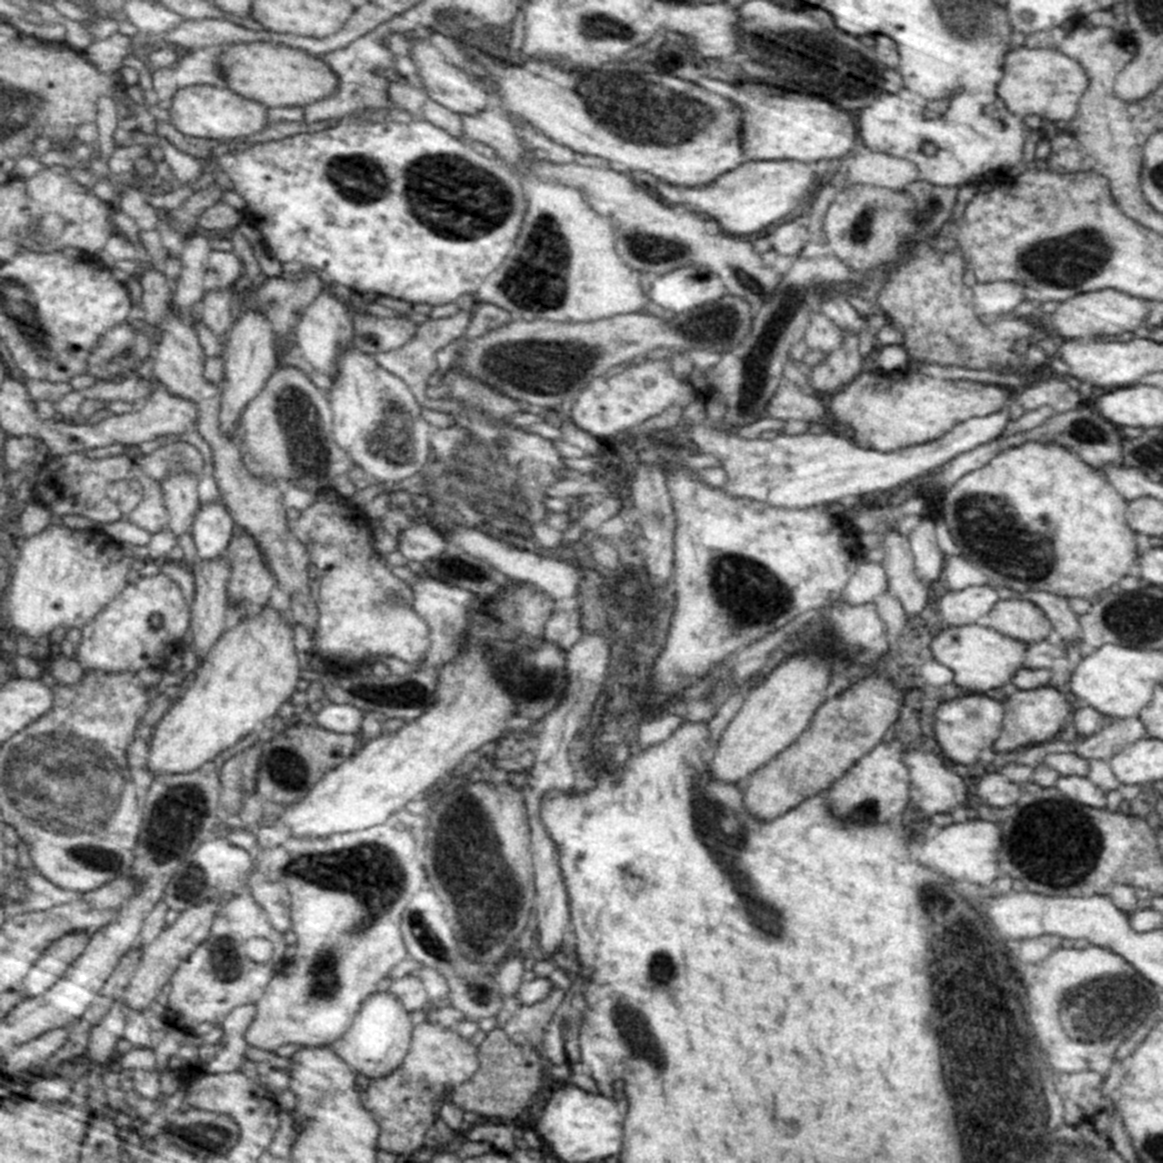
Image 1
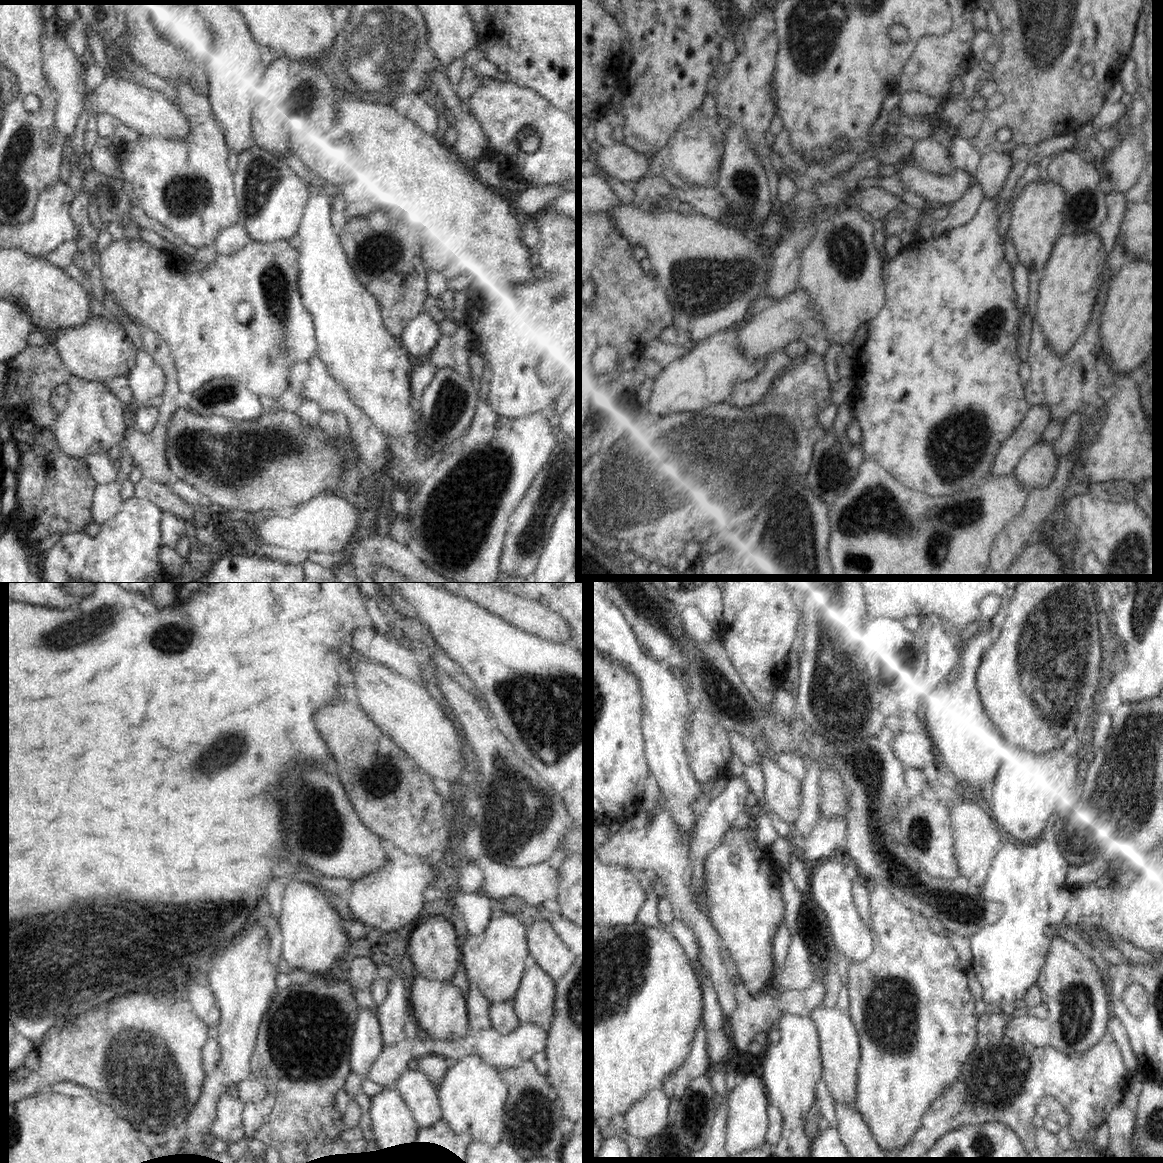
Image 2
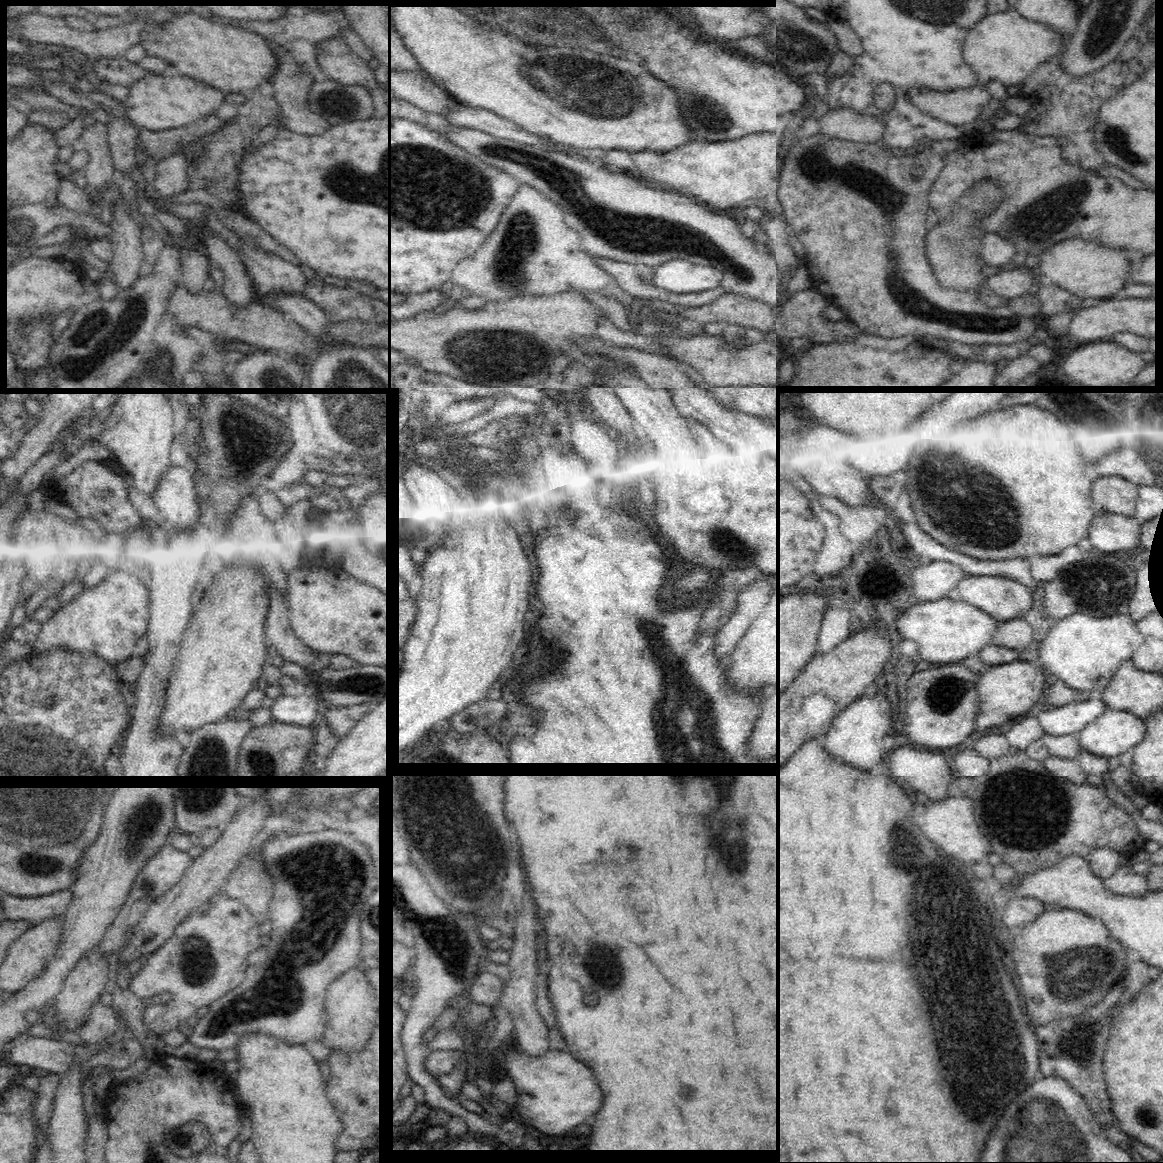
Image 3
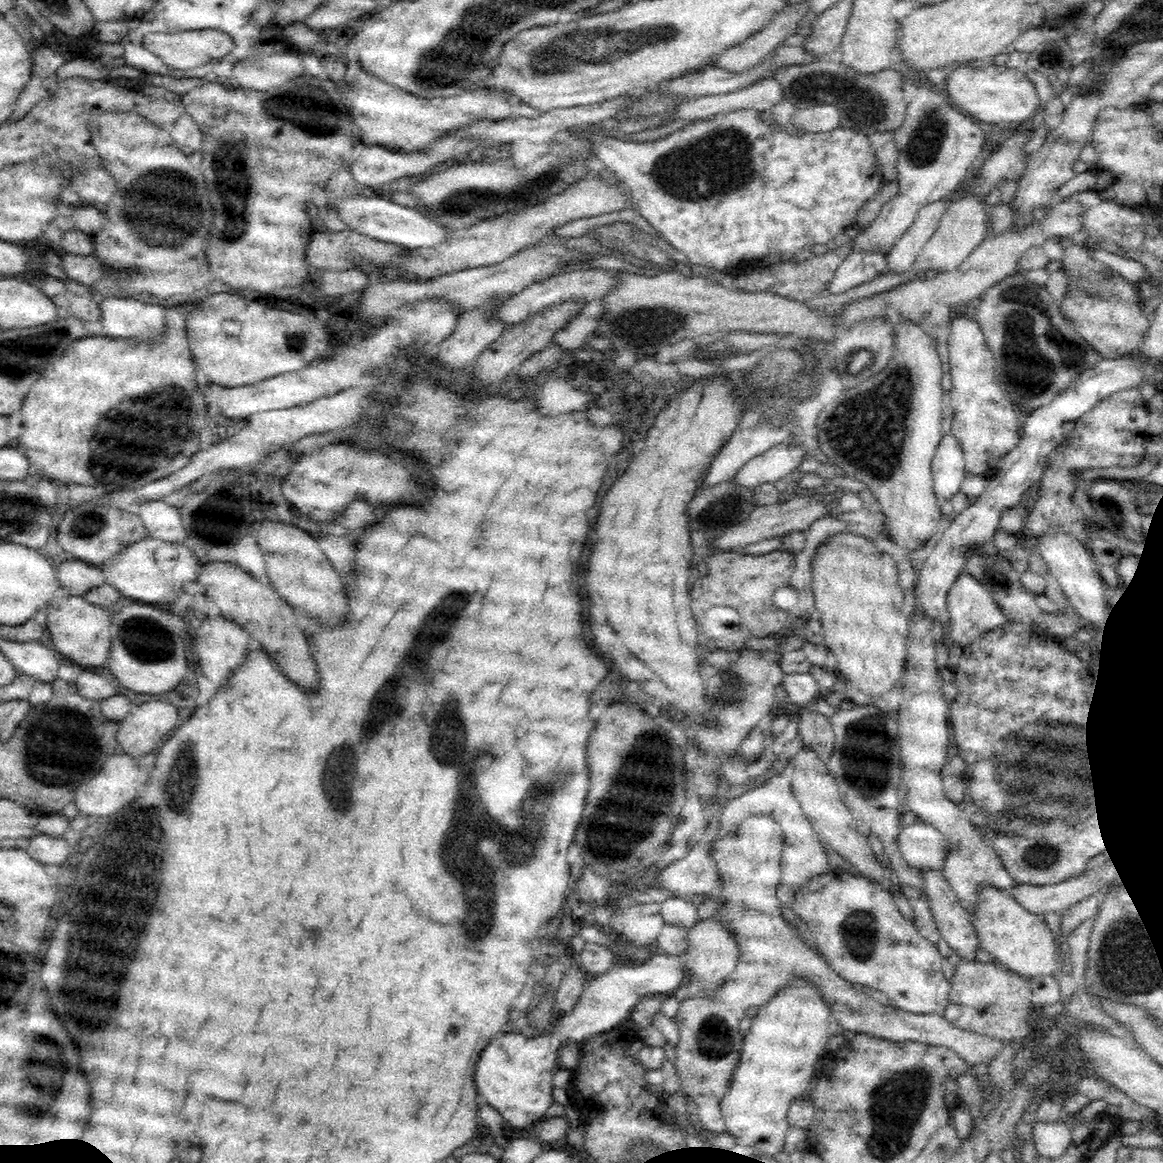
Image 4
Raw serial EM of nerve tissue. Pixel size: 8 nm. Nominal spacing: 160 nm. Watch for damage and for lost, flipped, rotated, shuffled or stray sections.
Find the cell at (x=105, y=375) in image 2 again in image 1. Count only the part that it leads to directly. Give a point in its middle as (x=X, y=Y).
(x=377, y=1042)

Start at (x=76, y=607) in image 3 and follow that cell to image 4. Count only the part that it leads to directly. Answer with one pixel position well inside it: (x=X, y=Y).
(x=973, y=610)

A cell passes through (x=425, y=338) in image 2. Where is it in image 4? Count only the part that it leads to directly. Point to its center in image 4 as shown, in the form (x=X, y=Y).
(x=801, y=689)

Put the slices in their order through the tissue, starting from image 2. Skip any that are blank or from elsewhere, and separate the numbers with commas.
2, 1, 3, 4

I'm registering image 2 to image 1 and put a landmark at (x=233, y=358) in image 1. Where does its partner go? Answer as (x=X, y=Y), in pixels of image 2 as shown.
(x=800, y=216)

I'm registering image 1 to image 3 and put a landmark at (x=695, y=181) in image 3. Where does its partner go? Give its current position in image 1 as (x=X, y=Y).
(x=723, y=199)

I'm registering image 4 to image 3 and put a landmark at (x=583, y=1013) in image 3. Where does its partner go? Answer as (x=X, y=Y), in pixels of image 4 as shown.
(x=485, y=996)

